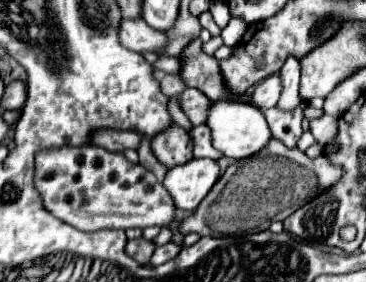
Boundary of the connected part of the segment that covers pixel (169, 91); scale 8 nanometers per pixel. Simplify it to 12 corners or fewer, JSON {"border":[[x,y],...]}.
{"border":[[154,70],[160,90],[166,96],[178,96],[186,88],[178,74]]}

